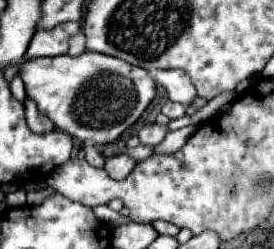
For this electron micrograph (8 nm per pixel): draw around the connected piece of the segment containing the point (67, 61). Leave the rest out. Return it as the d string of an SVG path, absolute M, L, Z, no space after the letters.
M83 52L81 56L33 58L21 64L19 72L27 98L47 116L57 130L77 138L79 142L95 140L97 146L115 142L155 98L155 82L147 70L129 66L113 56L99 52Z

